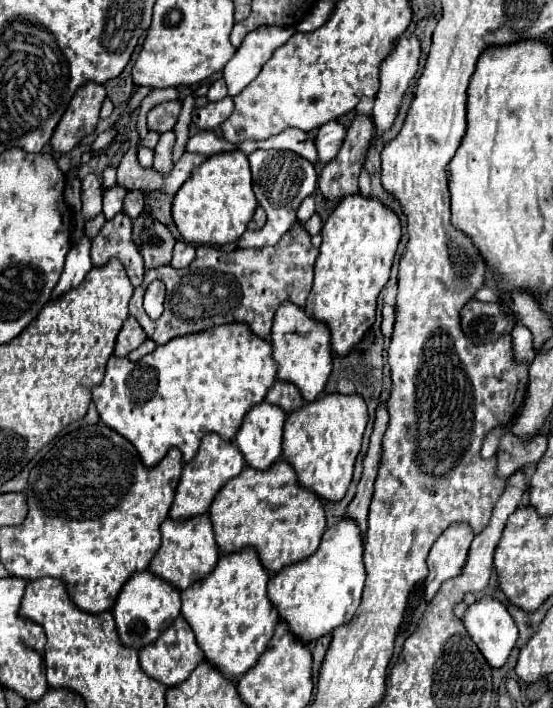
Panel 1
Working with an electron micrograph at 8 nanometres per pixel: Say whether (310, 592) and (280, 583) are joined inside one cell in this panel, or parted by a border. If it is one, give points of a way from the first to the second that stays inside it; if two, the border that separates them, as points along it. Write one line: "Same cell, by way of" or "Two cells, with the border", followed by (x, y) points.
Same cell, by way of (304, 570), (279, 579)

